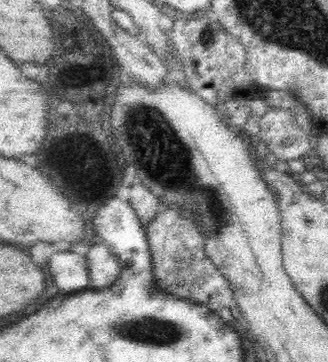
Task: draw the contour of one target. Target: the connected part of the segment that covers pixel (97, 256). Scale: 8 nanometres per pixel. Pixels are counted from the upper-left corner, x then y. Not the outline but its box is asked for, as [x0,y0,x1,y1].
[87,239,121,290]

